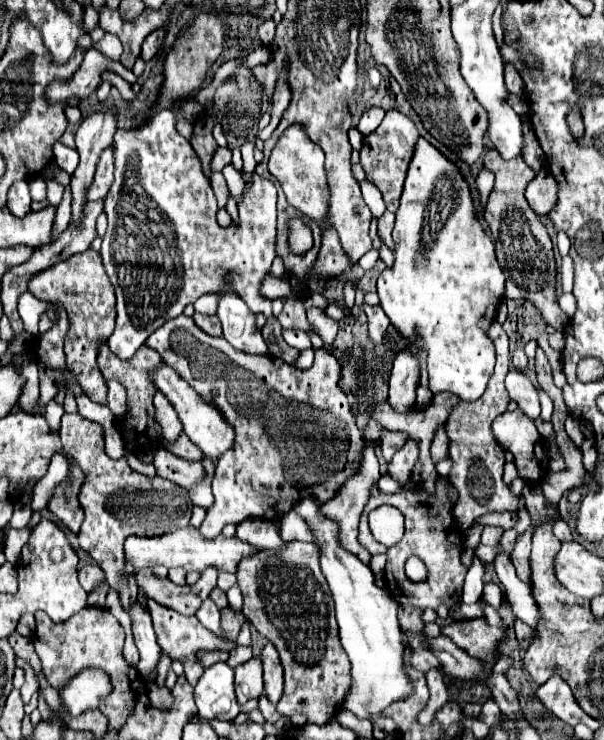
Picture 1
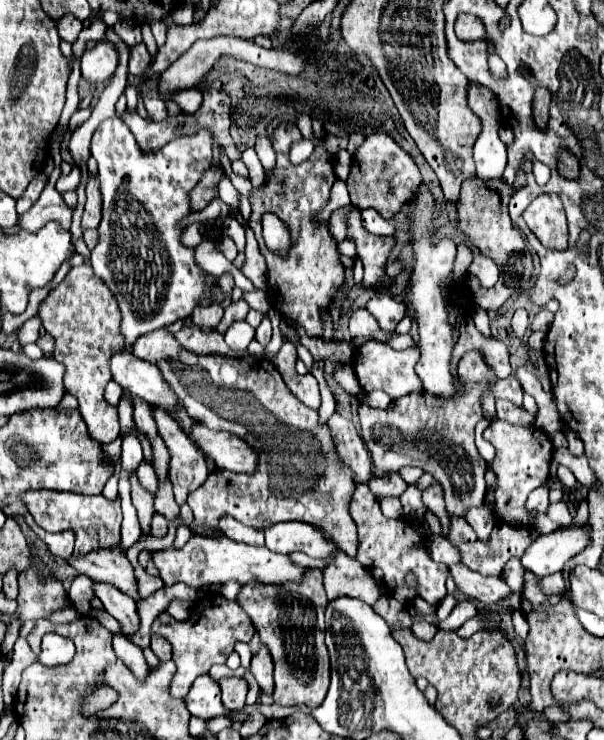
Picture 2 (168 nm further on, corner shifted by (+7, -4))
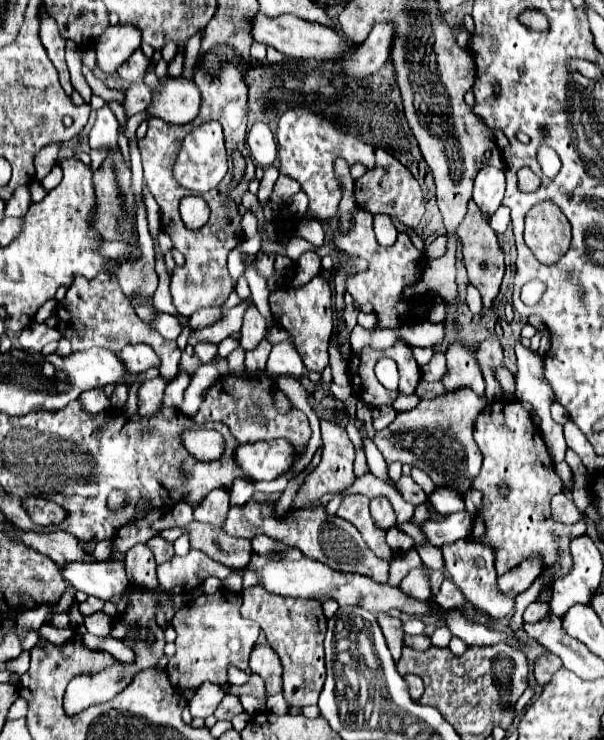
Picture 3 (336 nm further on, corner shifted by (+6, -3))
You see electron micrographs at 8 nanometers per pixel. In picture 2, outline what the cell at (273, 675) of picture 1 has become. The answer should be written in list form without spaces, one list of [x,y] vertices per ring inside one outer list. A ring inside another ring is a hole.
[[[260,647],[260,651],[252,657],[252,663],[250,663],[250,671],[252,675],[256,677],[258,685],[260,685],[260,691],[266,693],[266,695],[272,695],[274,691],[274,679],[272,679],[272,657],[268,653],[266,647]]]

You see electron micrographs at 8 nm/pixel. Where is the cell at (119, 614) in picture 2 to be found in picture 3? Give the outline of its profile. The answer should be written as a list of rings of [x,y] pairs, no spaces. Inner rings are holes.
[[[111,558],[107,562],[69,562],[61,568],[61,572],[75,590],[105,600],[113,594],[123,594],[129,584],[125,560],[121,558]]]

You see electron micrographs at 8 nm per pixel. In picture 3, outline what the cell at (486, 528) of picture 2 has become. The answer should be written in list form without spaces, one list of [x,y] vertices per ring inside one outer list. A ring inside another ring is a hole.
[[[435,488],[429,498],[431,506],[439,512],[439,514],[453,514],[459,510],[465,510],[461,504],[461,492],[455,488]]]

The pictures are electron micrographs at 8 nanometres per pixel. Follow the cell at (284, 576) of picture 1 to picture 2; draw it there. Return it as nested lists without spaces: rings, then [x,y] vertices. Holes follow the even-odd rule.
[[[310,569],[308,581],[284,585],[244,585],[236,603],[248,613],[256,625],[256,633],[274,659],[274,703],[306,705],[316,709],[322,705],[330,685],[330,655],[324,643],[324,609],[328,605],[322,571]],[[308,601],[308,605],[306,605]]]

